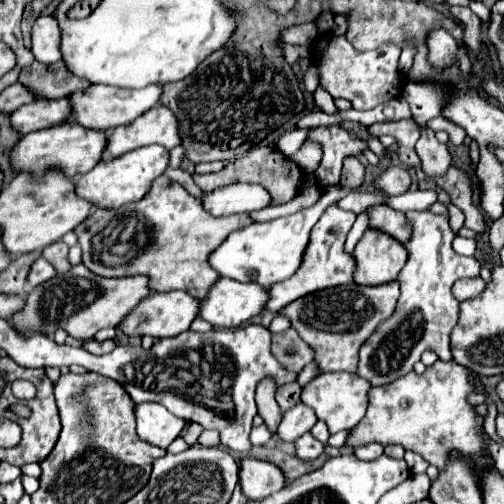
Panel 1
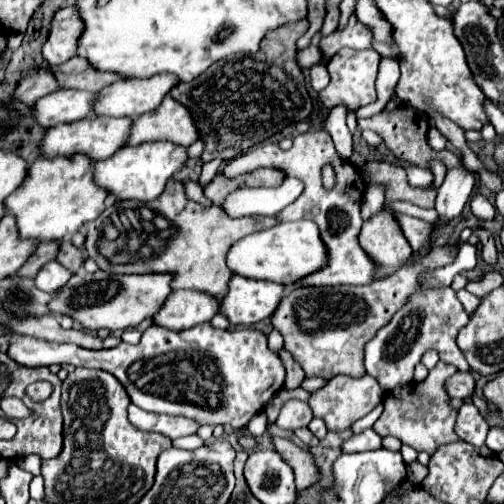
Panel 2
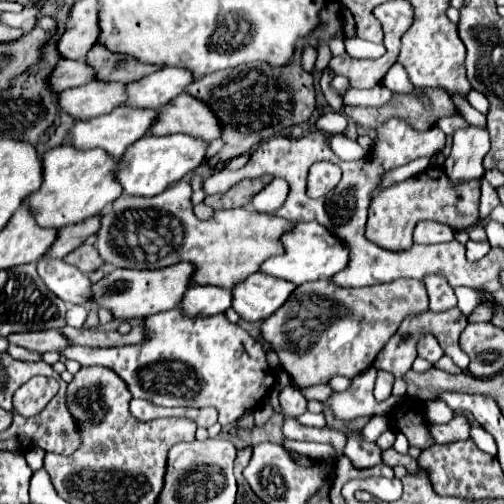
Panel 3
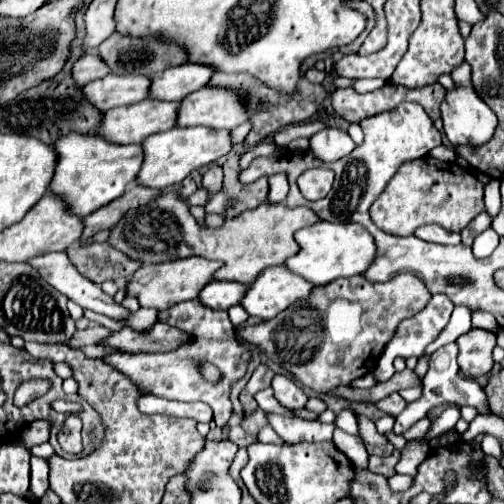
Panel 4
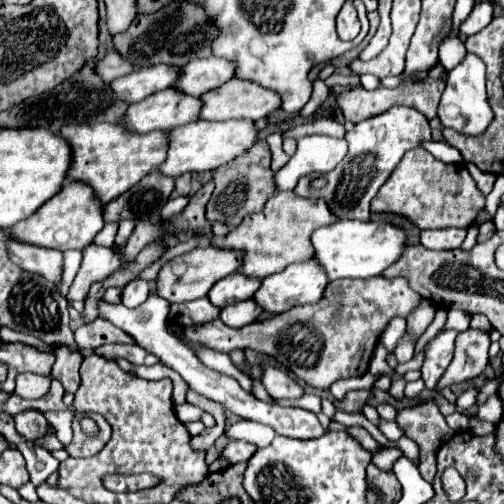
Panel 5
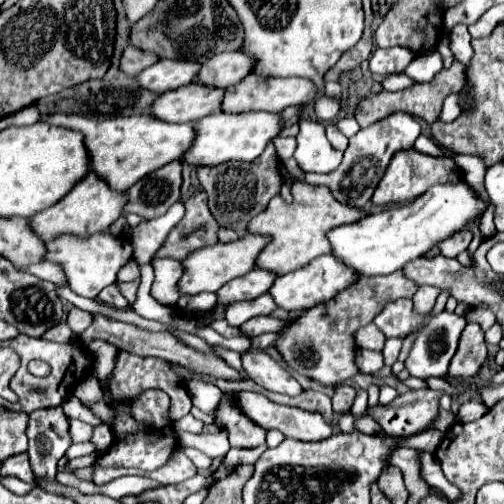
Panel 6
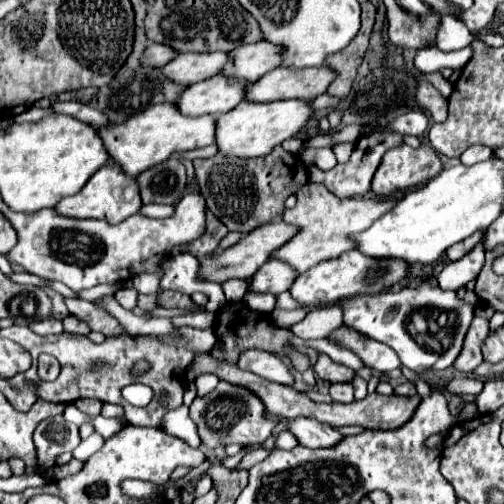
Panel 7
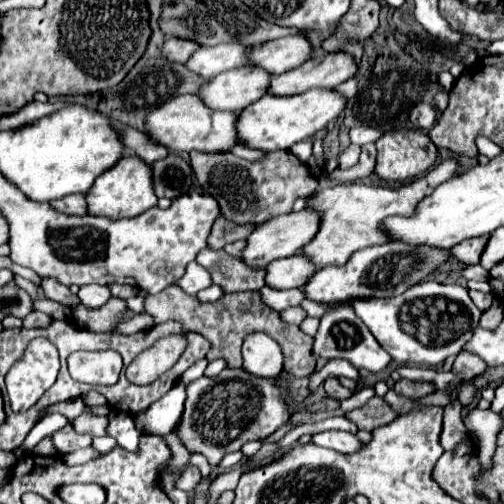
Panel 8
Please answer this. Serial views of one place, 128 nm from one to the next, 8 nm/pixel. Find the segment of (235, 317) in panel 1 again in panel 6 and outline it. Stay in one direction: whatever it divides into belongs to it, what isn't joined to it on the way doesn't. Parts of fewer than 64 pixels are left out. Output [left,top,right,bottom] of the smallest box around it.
[268,254,358,312]

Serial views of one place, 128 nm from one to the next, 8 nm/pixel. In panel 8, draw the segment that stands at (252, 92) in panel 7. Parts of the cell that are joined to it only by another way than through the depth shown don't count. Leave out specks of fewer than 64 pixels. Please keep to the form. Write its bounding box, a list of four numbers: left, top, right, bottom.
[268,52,356,96]

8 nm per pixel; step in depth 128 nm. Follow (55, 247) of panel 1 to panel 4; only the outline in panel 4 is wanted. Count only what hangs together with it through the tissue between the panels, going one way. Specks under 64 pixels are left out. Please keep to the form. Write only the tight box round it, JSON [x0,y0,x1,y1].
[68,244,140,284]

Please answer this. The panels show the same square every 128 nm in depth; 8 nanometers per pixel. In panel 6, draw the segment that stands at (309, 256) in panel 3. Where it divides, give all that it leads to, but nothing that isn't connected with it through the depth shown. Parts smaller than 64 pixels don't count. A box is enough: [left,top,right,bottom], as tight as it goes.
[328,180,484,276]

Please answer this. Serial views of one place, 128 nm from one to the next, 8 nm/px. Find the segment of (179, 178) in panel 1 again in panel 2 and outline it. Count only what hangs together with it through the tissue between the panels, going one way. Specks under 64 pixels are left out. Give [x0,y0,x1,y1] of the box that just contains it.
[182,180,212,206]

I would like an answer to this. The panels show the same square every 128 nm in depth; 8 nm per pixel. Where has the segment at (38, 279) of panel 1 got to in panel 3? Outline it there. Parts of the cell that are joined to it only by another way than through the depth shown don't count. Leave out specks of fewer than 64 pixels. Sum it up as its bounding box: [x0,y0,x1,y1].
[38,260,90,304]

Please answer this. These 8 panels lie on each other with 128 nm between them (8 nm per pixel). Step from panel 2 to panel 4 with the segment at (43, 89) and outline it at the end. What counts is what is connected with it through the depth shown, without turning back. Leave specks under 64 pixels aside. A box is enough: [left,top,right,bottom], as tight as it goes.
[72,54,110,86]

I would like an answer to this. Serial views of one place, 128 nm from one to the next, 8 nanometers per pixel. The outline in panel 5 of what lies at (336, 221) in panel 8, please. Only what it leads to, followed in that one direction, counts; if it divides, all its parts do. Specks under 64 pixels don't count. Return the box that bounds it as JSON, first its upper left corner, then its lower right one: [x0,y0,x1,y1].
[210,192,336,280]

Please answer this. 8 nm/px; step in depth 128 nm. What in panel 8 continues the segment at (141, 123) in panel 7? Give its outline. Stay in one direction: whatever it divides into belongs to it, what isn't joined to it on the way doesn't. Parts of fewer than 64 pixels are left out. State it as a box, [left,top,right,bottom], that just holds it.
[146,94,240,152]

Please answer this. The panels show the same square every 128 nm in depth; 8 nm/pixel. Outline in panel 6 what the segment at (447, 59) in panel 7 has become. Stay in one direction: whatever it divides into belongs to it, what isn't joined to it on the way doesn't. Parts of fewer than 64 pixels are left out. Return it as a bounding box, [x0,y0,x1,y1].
[404,50,442,82]

